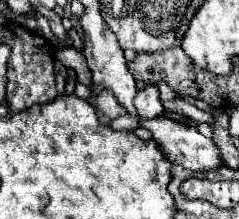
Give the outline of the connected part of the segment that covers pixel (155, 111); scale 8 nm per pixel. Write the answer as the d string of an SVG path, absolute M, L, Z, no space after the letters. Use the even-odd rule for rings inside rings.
M155 85L139 91L133 99L133 105L137 107L137 115L141 119L155 119L159 115L165 115L165 109L159 99L159 89Z

